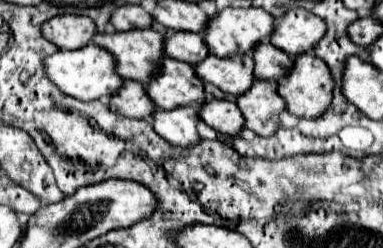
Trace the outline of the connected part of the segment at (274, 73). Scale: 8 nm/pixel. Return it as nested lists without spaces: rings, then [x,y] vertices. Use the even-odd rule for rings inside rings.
[[[260,43],[254,49],[254,63],[256,79],[276,81],[280,79],[280,75],[284,75],[284,71],[288,71],[288,67],[292,67],[292,57],[270,43]]]

